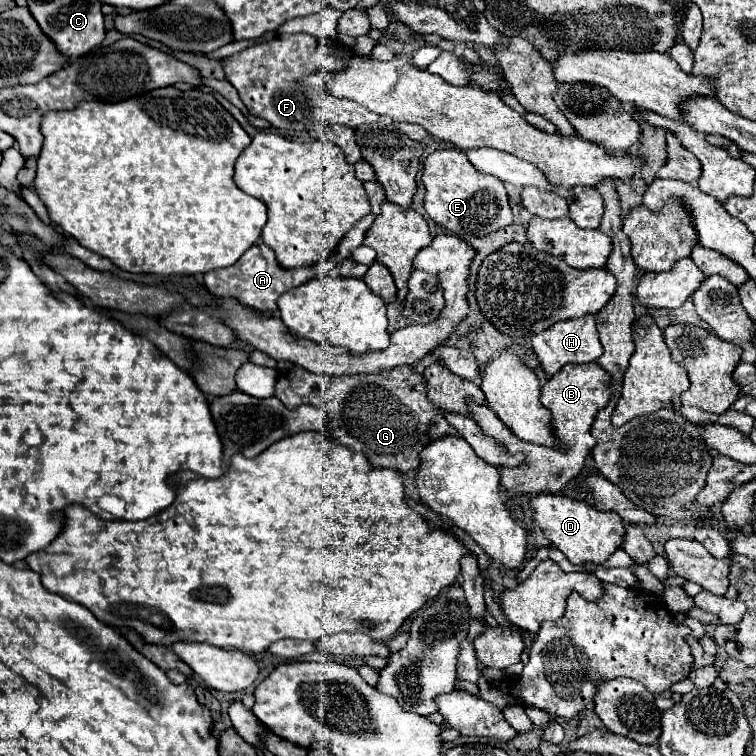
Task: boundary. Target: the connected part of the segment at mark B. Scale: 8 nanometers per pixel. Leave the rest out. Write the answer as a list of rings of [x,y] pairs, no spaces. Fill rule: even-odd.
[[[598,363],[566,365],[562,371],[552,375],[548,379],[548,383],[542,387],[540,401],[552,415],[552,431],[554,431],[554,437],[558,439],[558,449],[534,445],[534,443],[522,443],[512,431],[508,431],[508,427],[486,405],[468,401],[472,419],[482,427],[482,431],[488,437],[496,439],[502,447],[506,447],[508,453],[524,453],[526,455],[526,459],[514,469],[500,467],[500,475],[502,475],[500,485],[506,489],[508,497],[560,493],[582,471],[584,459],[594,447],[594,437],[590,435],[592,421],[594,421],[596,413],[610,401],[610,377],[608,377],[608,373],[604,373],[598,367]]]

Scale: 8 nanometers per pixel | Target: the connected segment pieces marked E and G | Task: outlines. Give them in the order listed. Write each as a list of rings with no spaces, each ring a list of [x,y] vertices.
[[[446,149],[430,153],[424,161],[422,183],[426,187],[424,207],[430,219],[464,241],[488,235],[512,223],[512,209],[504,185],[492,175],[478,173],[470,165],[468,157],[464,157],[464,151]]]
[[[304,367],[282,371],[274,395],[288,407],[316,405],[326,413],[328,429],[336,441],[360,451],[374,467],[394,467],[400,473],[420,465],[420,449],[444,435],[458,435],[448,425],[442,409],[426,397],[426,383],[412,367],[396,367],[376,375],[320,375]]]

